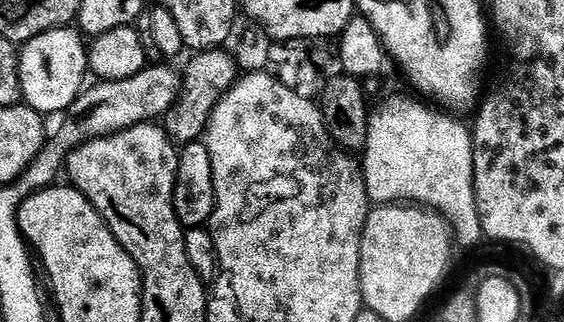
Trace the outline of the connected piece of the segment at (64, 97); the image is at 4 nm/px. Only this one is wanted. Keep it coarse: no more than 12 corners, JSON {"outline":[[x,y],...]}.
{"outline":[[60,27],[21,49],[25,105],[67,111],[83,89],[87,47]]}

